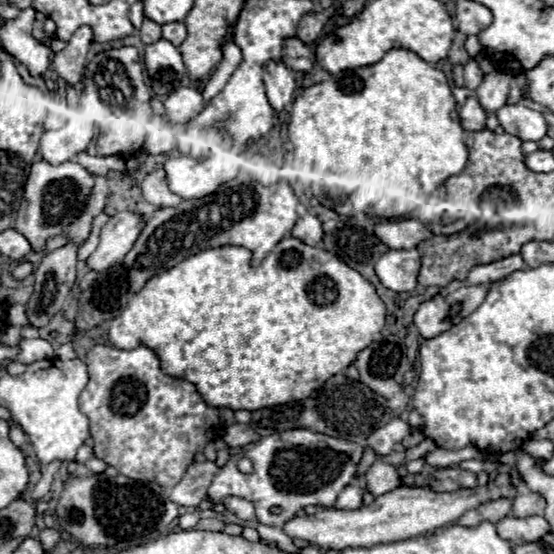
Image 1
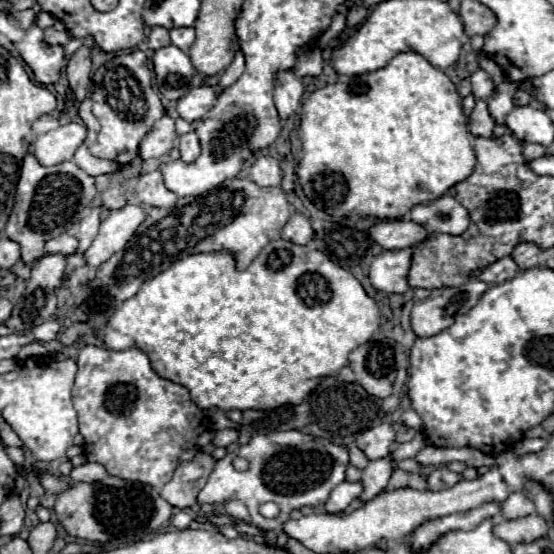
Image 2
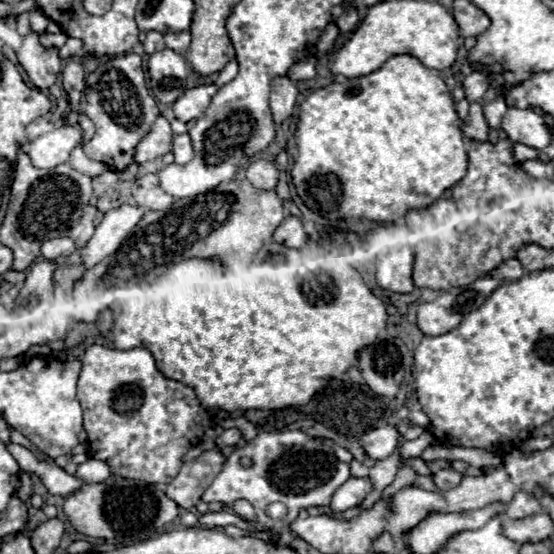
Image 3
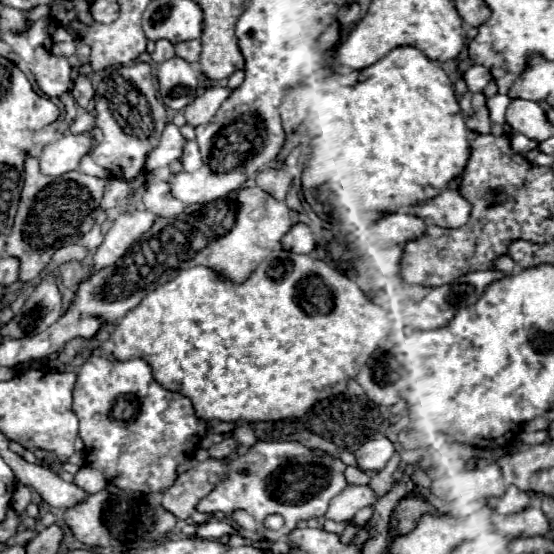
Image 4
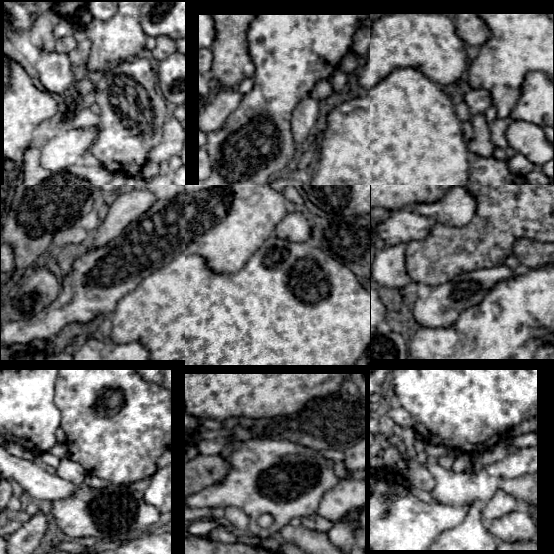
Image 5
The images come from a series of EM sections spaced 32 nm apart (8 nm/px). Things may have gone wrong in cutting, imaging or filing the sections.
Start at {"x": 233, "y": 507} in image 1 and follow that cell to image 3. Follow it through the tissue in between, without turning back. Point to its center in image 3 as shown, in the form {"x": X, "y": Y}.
{"x": 245, "y": 509}

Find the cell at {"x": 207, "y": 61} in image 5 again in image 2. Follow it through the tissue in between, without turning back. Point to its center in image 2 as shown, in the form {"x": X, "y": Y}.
{"x": 183, "y": 38}

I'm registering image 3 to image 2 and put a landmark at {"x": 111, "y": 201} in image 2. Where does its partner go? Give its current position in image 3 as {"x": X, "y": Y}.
{"x": 105, "y": 203}

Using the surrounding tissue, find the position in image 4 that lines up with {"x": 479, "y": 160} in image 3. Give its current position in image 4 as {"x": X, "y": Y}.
{"x": 482, "y": 150}

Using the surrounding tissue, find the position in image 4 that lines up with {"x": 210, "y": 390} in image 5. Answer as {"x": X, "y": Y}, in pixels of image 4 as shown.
{"x": 218, "y": 394}

